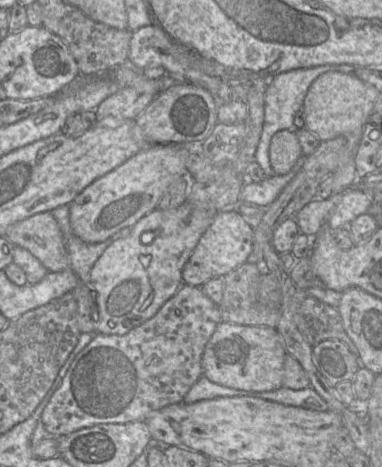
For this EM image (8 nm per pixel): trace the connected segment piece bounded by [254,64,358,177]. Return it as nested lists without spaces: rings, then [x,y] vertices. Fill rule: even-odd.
[[[326,64],[310,68],[296,68],[279,73],[267,82],[264,91],[264,120],[262,132],[254,155],[255,160],[261,166],[267,177],[274,175],[269,159],[269,145],[271,138],[276,132],[282,129],[293,130],[296,128],[293,124],[294,115],[298,110],[302,110],[304,98],[311,83],[318,76],[327,71],[339,71],[342,73],[353,74],[356,68],[358,67],[354,67],[349,64]]]

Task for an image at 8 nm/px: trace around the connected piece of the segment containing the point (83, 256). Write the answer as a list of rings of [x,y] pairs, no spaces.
[[[69,204],[62,205],[51,212],[63,234],[64,243],[69,254],[70,268],[78,276],[80,282],[89,281],[92,267],[111,243],[128,236],[131,232],[131,227],[125,227],[103,242],[86,243],[76,236],[71,229]]]

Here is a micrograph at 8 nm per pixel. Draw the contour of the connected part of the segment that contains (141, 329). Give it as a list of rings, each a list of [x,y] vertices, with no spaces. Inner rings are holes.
[[[182,284],[176,294],[167,300],[152,318],[132,329],[127,334],[105,335],[101,333],[94,333],[92,341],[88,343],[88,345],[75,357],[63,378],[61,385],[55,391],[49,403],[43,410],[41,421],[44,427],[51,434],[51,437],[60,437],[71,434],[82,428],[89,428],[98,424],[124,424],[129,422],[145,421],[150,415],[153,415],[155,412],[164,407],[181,403],[193,384],[201,376],[203,376],[202,356],[208,341],[212,337],[220,322],[222,322],[222,317],[219,306],[203,293],[201,287]]]

